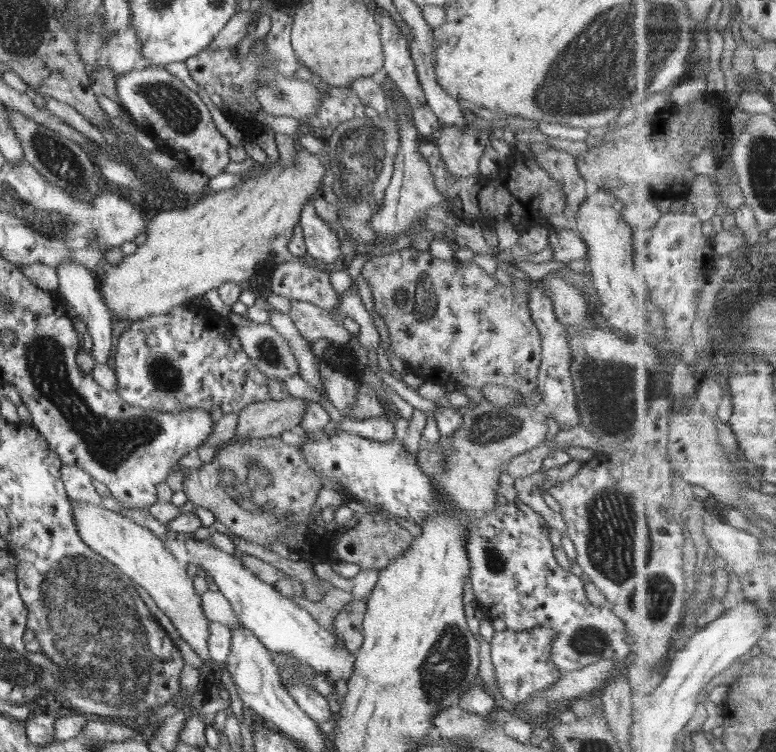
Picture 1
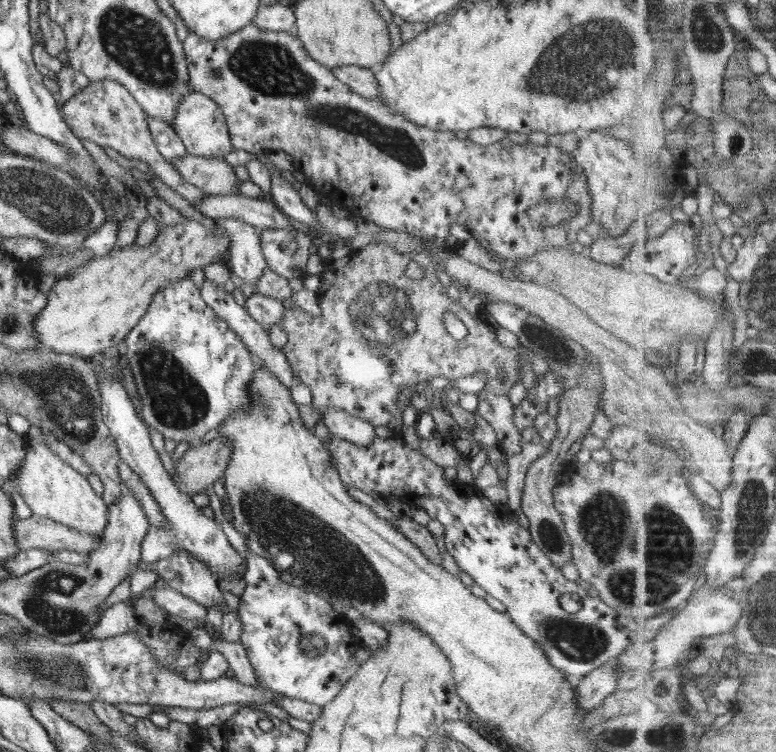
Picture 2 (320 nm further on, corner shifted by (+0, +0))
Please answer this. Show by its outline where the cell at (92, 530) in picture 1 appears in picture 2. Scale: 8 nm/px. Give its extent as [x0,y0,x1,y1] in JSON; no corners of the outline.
[1,436,108,550]

